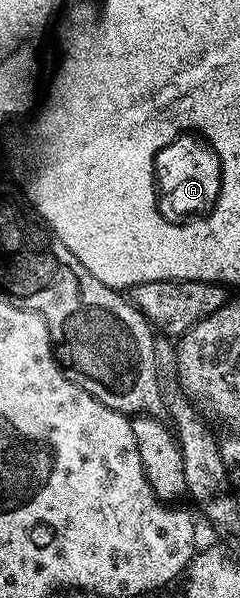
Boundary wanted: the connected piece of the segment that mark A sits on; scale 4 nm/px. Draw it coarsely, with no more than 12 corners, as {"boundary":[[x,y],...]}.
{"boundary":[[200,127],[152,151],[152,207],[168,227],[208,223],[224,159]]}

